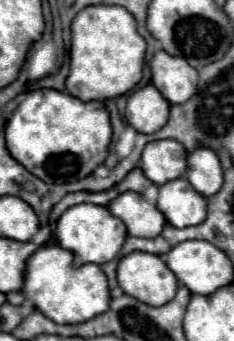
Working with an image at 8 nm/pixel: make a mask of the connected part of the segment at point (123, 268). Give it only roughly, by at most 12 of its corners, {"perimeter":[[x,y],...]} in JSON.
{"perimeter":[[134,251],[118,263],[118,285],[152,307],[172,301],[174,273],[158,255]]}

